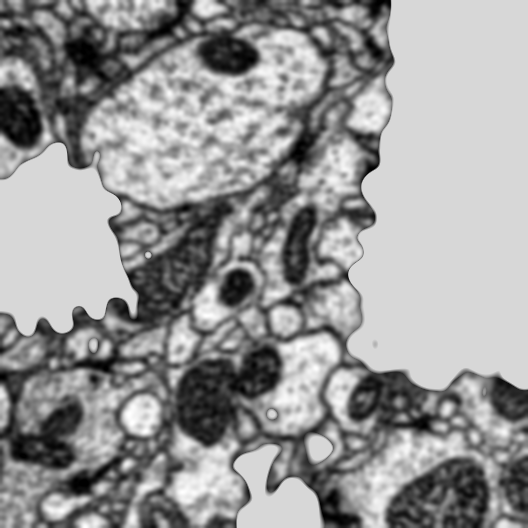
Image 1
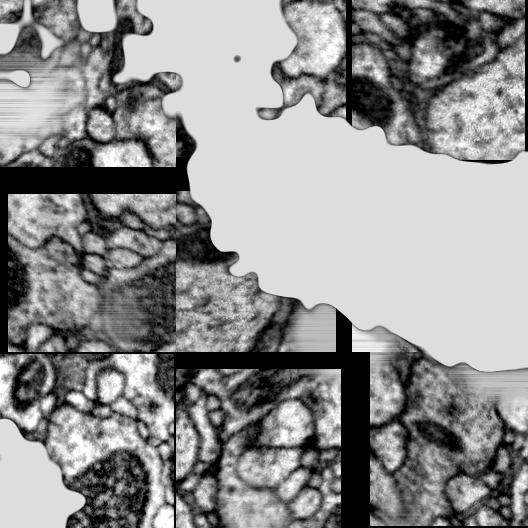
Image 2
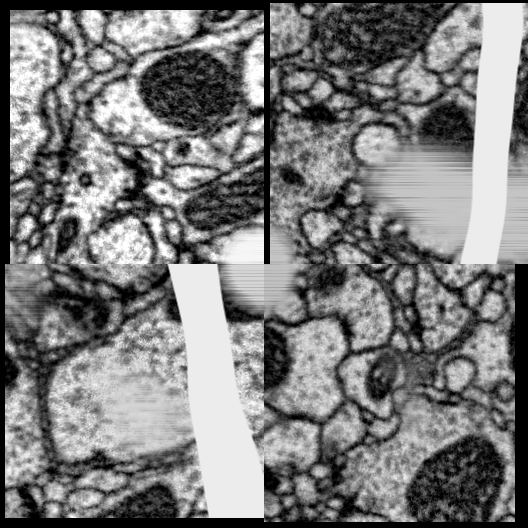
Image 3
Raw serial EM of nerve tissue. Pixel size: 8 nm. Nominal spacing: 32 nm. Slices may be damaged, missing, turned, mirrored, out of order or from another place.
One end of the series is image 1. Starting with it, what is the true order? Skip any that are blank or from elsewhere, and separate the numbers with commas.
1, 2, 3

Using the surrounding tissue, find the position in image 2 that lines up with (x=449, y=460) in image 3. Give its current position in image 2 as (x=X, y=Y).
(x=97, y=476)

